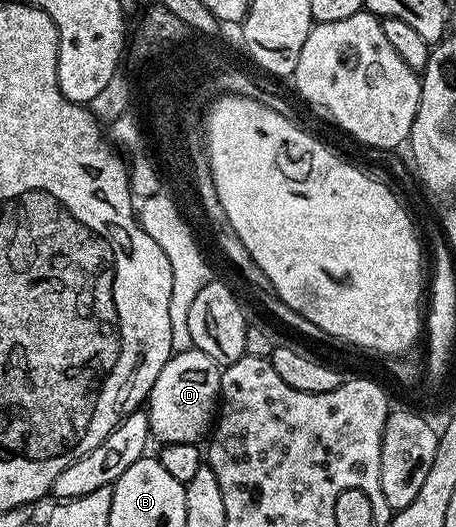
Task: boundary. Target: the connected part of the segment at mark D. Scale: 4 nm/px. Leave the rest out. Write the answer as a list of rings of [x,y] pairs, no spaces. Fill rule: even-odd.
[[[190,348],[176,352],[161,367],[161,375],[153,383],[145,402],[152,438],[163,445],[189,443],[194,445],[208,436],[213,425],[213,414],[220,404],[219,375],[221,366],[205,351]]]

